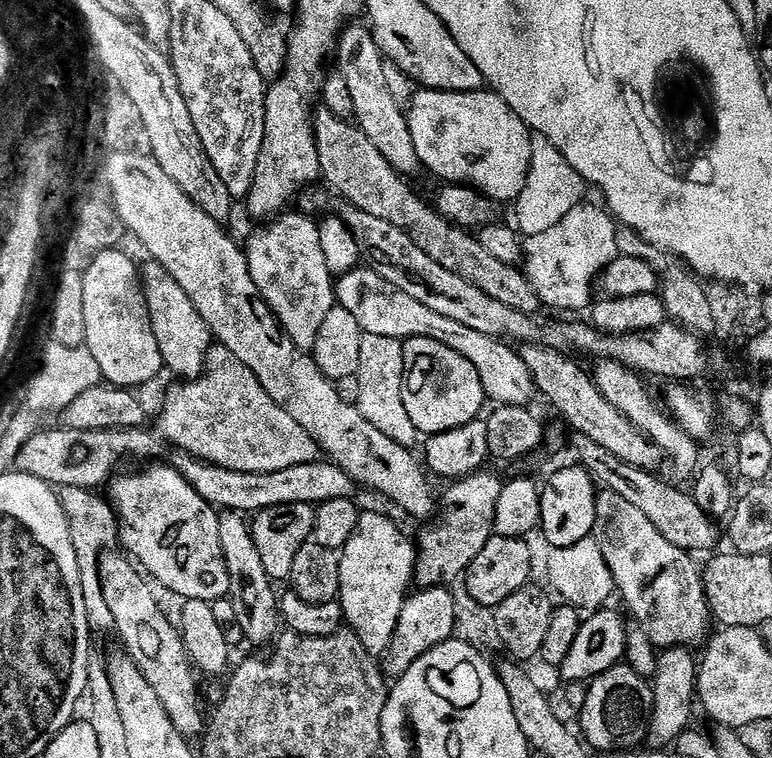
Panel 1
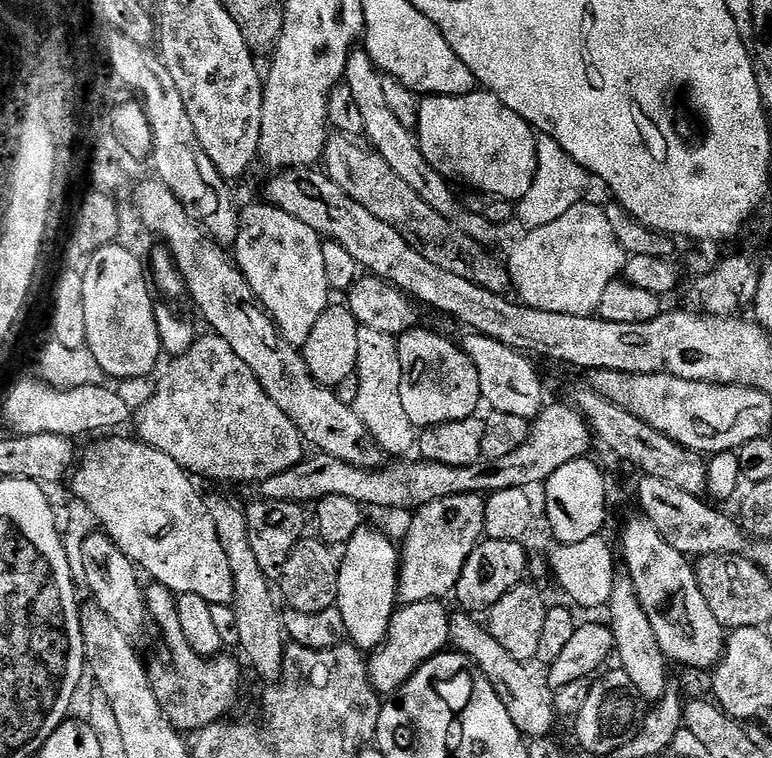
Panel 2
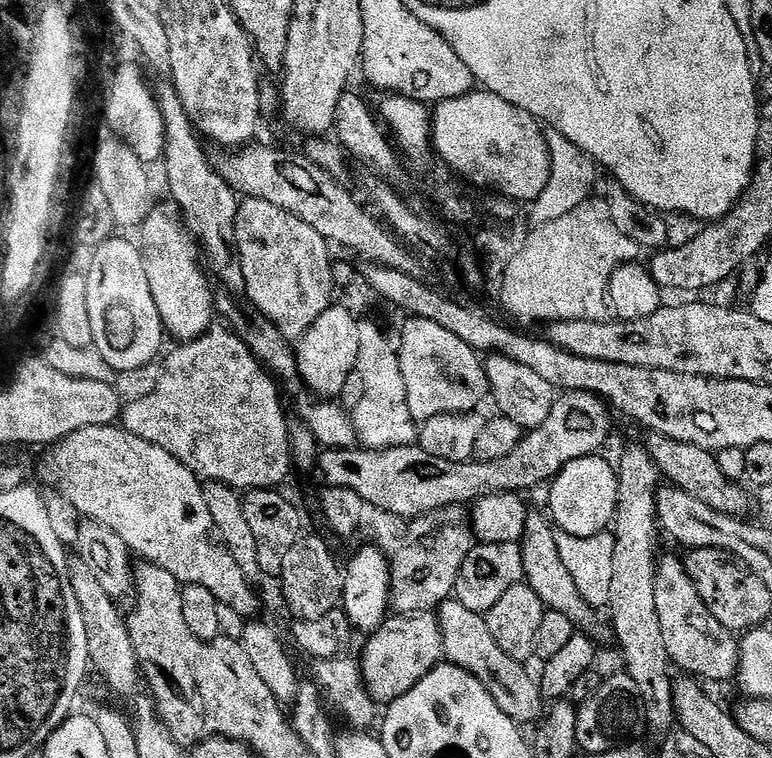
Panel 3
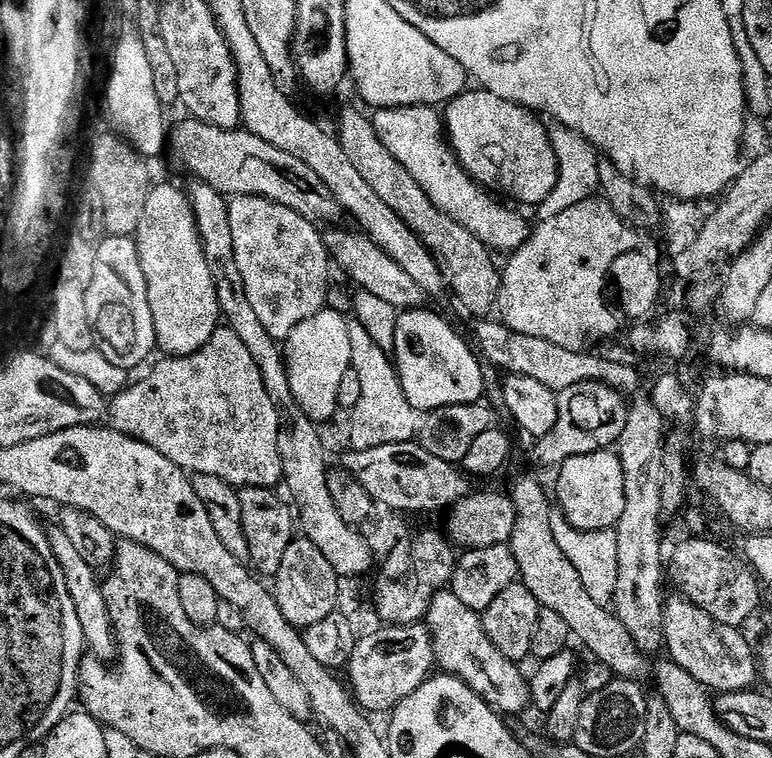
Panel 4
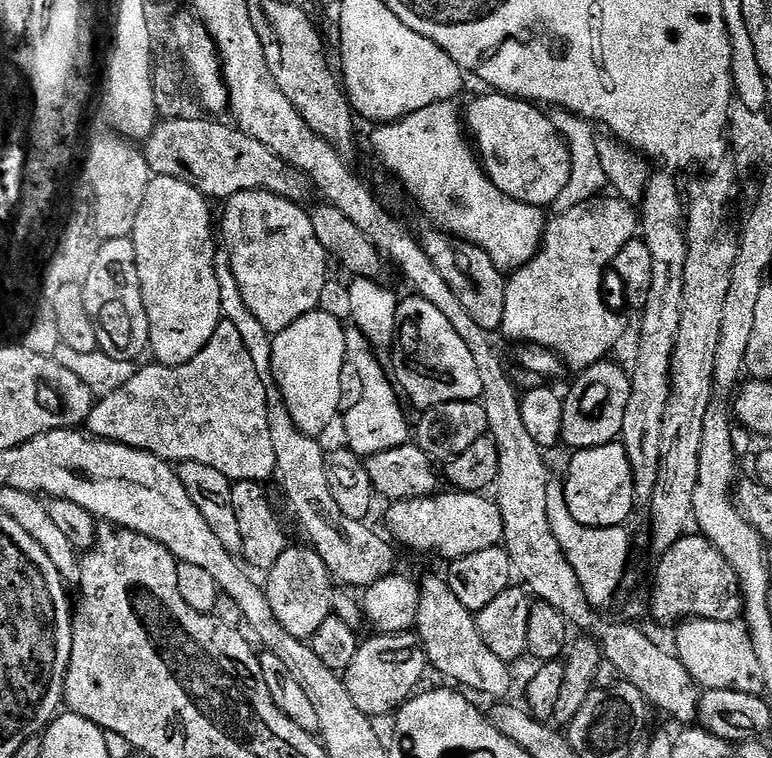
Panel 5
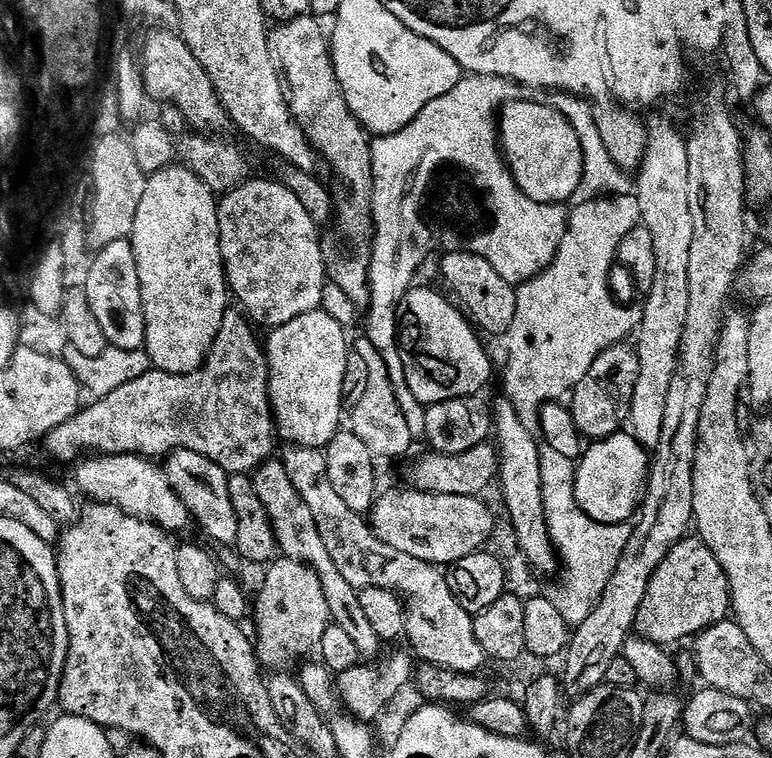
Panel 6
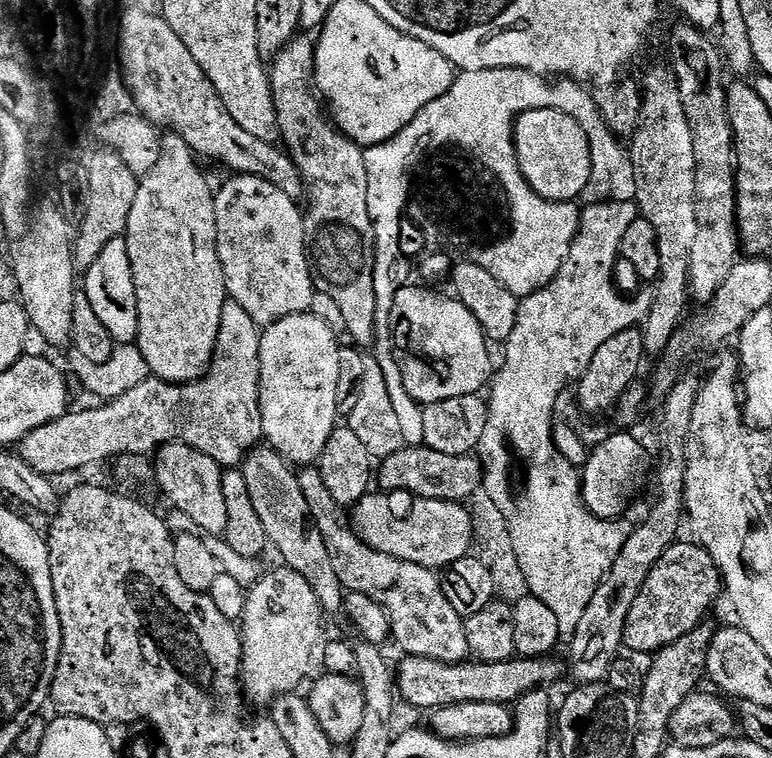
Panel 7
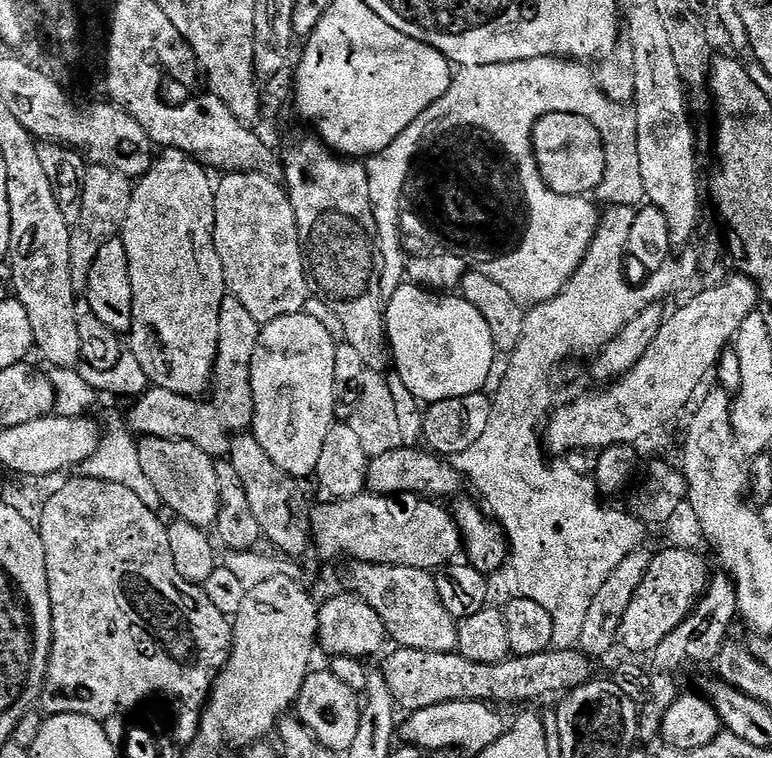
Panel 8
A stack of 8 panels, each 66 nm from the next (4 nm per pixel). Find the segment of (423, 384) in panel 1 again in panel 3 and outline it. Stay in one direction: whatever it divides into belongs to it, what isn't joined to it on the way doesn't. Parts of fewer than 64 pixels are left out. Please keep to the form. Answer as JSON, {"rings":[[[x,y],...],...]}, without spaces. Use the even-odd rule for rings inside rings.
{"rings":[[[413,316],[403,321],[404,329],[398,339],[402,378],[406,378],[406,402],[410,402],[410,414],[418,422],[438,418],[438,414],[458,414],[476,412],[479,404],[489,395],[488,378],[481,357],[462,338],[450,334],[450,330],[430,322],[426,318]]]}

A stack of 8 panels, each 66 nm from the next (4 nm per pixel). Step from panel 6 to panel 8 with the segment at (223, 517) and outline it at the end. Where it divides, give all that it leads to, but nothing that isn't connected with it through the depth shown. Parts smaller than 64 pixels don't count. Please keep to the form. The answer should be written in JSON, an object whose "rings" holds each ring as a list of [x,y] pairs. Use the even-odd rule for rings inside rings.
{"rings":[[[146,436],[139,441],[142,470],[154,482],[158,494],[162,494],[164,507],[179,519],[208,530],[220,519],[220,487],[216,473],[217,461],[207,456],[189,440],[163,440]]]}

